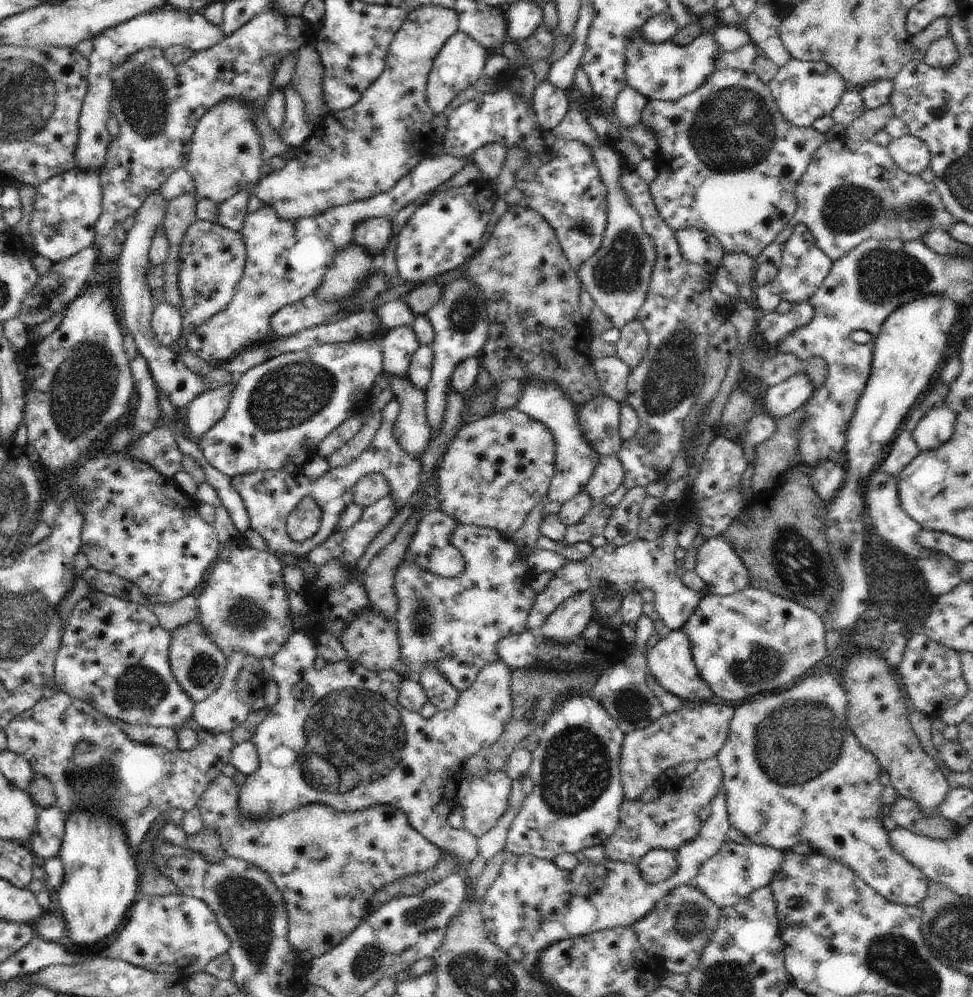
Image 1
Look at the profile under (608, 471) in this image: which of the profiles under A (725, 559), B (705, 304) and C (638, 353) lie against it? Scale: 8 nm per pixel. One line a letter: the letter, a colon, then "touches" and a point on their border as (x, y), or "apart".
A: apart
B: touches (622, 468)
C: apart

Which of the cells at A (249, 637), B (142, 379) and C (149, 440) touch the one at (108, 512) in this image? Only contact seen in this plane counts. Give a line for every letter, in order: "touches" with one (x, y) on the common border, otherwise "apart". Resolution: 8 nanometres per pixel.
A: touches (217, 553)
B: touches (135, 429)
C: touches (145, 460)

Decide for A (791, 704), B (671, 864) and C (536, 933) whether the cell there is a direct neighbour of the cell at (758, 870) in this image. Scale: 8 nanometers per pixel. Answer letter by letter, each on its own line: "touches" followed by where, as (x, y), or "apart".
A: touches (768, 846)
B: apart
C: touches (706, 860)

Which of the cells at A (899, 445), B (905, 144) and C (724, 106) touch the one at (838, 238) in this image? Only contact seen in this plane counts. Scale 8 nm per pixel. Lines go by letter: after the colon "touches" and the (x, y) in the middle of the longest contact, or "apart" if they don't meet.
A: apart
B: touches (897, 164)
C: touches (795, 197)

